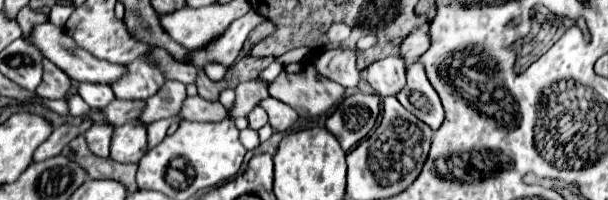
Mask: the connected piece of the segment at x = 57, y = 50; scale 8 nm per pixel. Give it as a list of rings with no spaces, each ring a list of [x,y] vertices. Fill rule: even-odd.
[[[50,21],[36,25],[36,27],[32,29],[28,41],[30,41],[34,47],[38,47],[48,61],[52,61],[52,63],[54,63],[56,67],[60,67],[70,79],[74,79],[74,81],[78,81],[78,83],[80,83],[80,81],[88,81],[88,83],[106,83],[106,85],[110,85],[110,83],[114,83],[116,79],[120,79],[120,77],[124,75],[124,71],[126,71],[124,65],[112,65],[112,63],[108,63],[108,61],[100,61],[100,59],[92,57],[92,53],[88,53],[86,49],[80,49],[80,47],[76,45],[76,41],[74,41],[72,37],[68,37],[68,33],[66,33],[62,27],[56,27],[56,25],[52,25]]]

